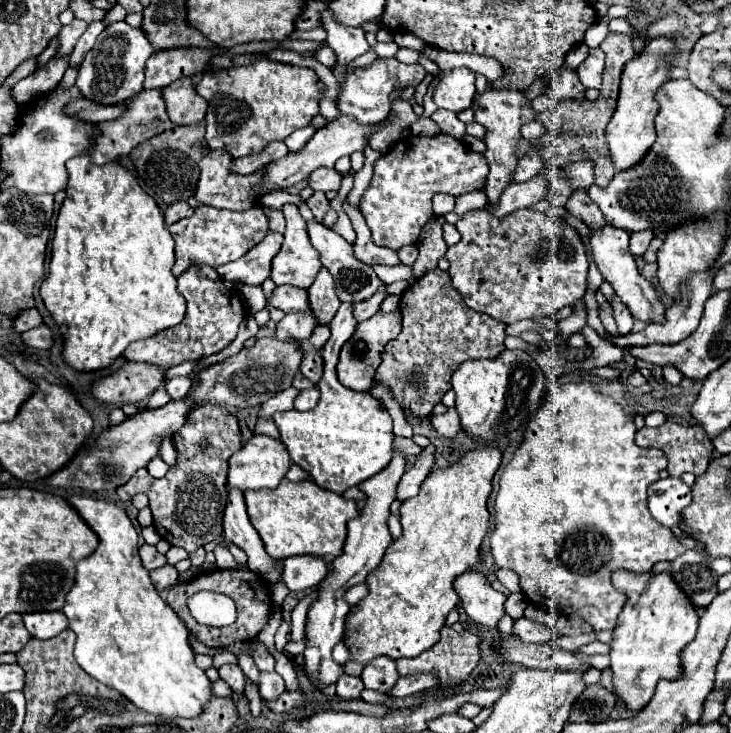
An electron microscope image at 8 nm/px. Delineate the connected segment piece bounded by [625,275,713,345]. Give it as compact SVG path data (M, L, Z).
M695 275L695 279L683 287L683 303L673 301L673 305L665 311L663 323L649 323L643 331L625 335L625 341L629 345L679 343L697 329L703 305L711 293L711 279L699 279L699 275Z

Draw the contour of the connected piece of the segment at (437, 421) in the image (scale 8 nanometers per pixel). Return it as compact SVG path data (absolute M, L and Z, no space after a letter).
M447 407L447 411L443 415L435 415L433 417L433 427L441 437L455 437L457 431L461 429L459 425L459 415L455 411L455 407Z

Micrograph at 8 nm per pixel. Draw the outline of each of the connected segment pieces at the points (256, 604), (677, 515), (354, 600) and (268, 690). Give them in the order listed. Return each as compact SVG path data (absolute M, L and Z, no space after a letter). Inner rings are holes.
M215 569L215 571L207 571L207 573L199 573L195 575L193 579L181 583L181 585L173 585L169 591L167 591L167 597L165 601L171 605L171 609L177 613L177 617L187 625L189 633L201 641L203 645L207 647L221 647L221 645L229 645L229 643L235 643L235 641L251 641L257 637L257 633L265 627L267 623L267 617L269 617L269 611L271 611L271 599L269 599L269 593L263 585L263 579L261 575L255 575L253 571L249 569ZM201 589L207 589L207 591L217 591L217 593L223 593L227 597L233 599L235 607L237 607L237 621L233 625L227 625L227 627L209 627L209 625L201 625L193 619L193 615L189 613L189 607L187 607L187 599L193 597L195 593L199 593Z
M677 477L659 479L649 489L649 511L665 527L677 529L683 523L683 509L691 503L691 489Z
M359 583L359 585L353 585L353 587L349 587L345 593L343 593L343 599L353 607L353 605L357 605L365 595L367 595L367 583Z
M261 673L261 683L259 683L259 695L265 701L277 701L285 693L285 683L281 675L277 673Z

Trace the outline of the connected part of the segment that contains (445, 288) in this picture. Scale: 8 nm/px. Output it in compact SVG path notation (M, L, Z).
M433 269L419 277L403 295L399 311L403 315L403 329L401 333L385 345L385 351L381 355L381 365L377 367L375 381L381 381L391 387L395 399L403 409L411 409L417 417L431 415L431 409L435 403L441 401L441 397L451 389L451 371L467 359L495 359L505 349L505 323L485 315L471 311L463 305L461 295L451 287L451 275L441 269Z

